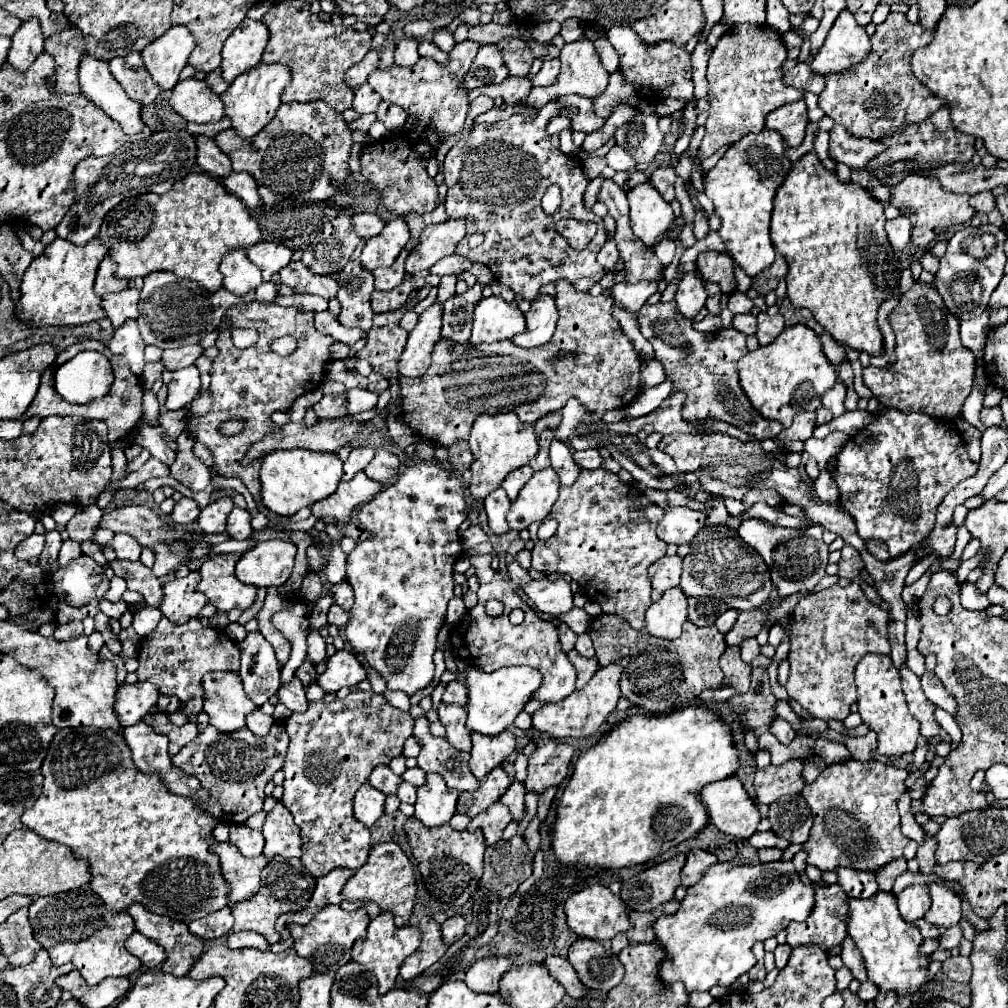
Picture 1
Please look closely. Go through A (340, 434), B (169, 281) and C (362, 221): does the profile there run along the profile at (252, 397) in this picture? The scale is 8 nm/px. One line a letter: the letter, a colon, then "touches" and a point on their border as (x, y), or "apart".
A: touches (258, 442)
B: touches (246, 301)
C: apart

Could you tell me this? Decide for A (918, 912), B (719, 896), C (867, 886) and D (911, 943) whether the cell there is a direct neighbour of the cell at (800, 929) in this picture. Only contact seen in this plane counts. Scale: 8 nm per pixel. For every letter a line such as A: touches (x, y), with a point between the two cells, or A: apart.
A: apart
B: touches (810, 910)
C: touches (842, 889)
D: touches (847, 916)

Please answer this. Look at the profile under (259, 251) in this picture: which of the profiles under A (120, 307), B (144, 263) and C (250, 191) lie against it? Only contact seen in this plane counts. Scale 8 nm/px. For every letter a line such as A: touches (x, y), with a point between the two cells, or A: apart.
A: apart
B: touches (254, 244)
C: apart

